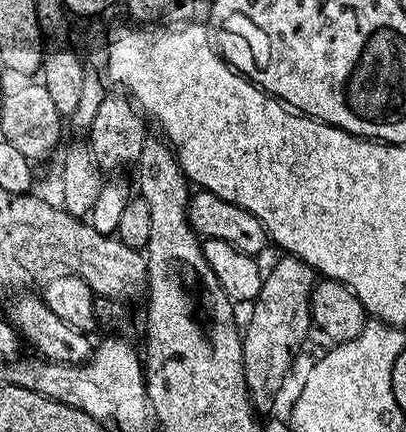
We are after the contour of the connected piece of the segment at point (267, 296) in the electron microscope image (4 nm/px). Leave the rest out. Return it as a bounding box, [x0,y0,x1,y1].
[242,254,315,415]

